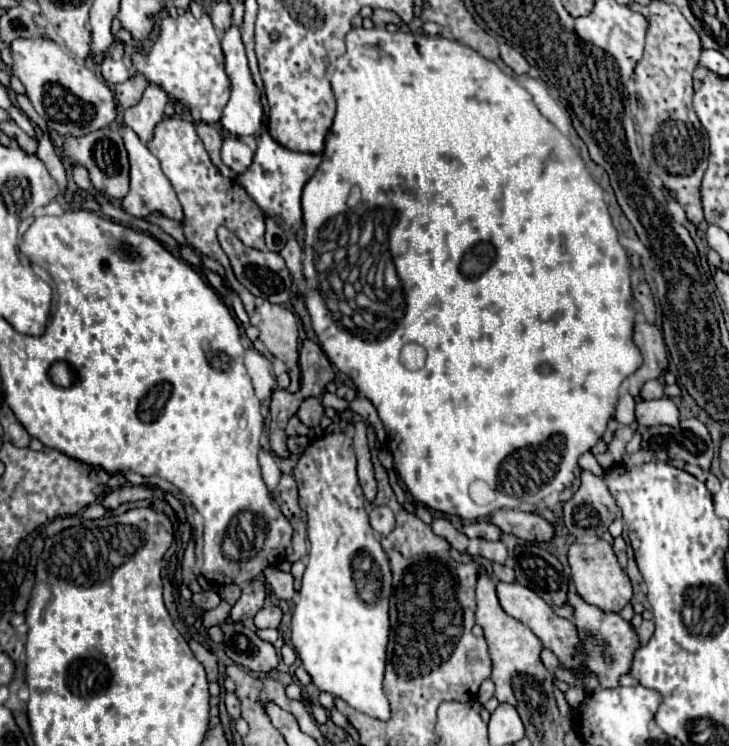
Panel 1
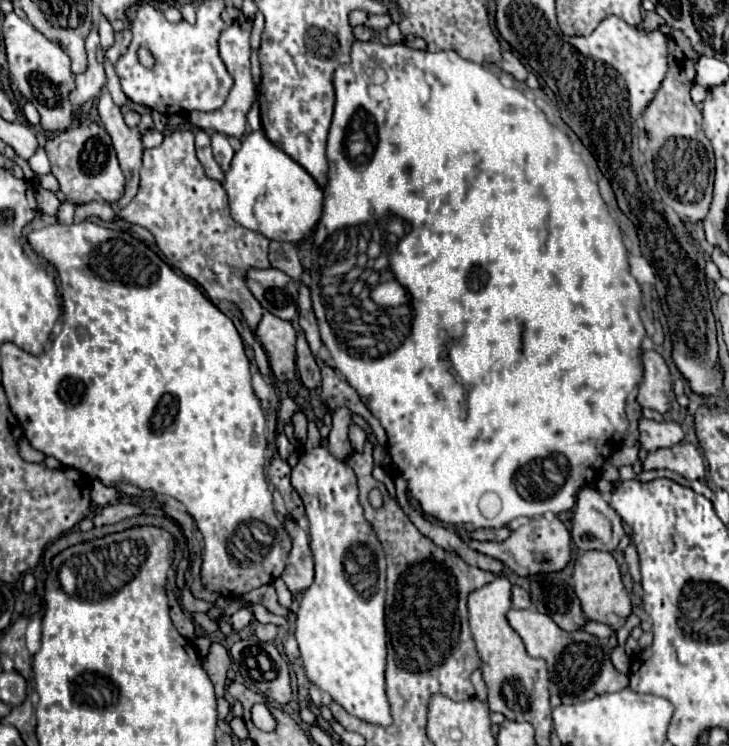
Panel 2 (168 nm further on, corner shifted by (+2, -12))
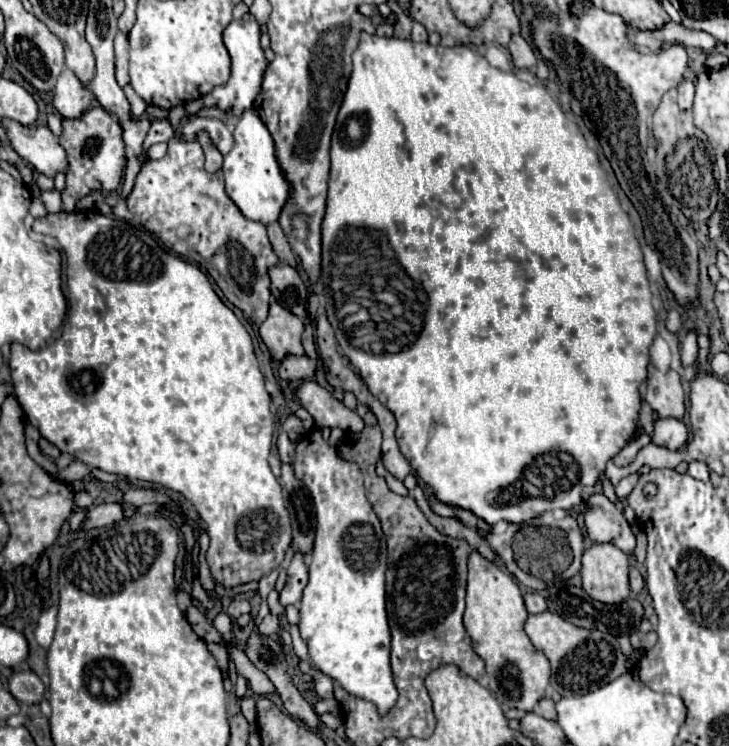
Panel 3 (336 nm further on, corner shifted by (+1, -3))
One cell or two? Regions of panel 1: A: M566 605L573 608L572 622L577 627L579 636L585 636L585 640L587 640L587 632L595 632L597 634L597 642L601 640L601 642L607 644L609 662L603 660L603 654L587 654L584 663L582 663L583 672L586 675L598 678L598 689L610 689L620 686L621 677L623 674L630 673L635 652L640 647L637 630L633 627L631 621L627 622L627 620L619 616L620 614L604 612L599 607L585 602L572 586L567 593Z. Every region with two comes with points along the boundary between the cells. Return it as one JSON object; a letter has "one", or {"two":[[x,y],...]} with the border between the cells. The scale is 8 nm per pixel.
{"A":"one"}

